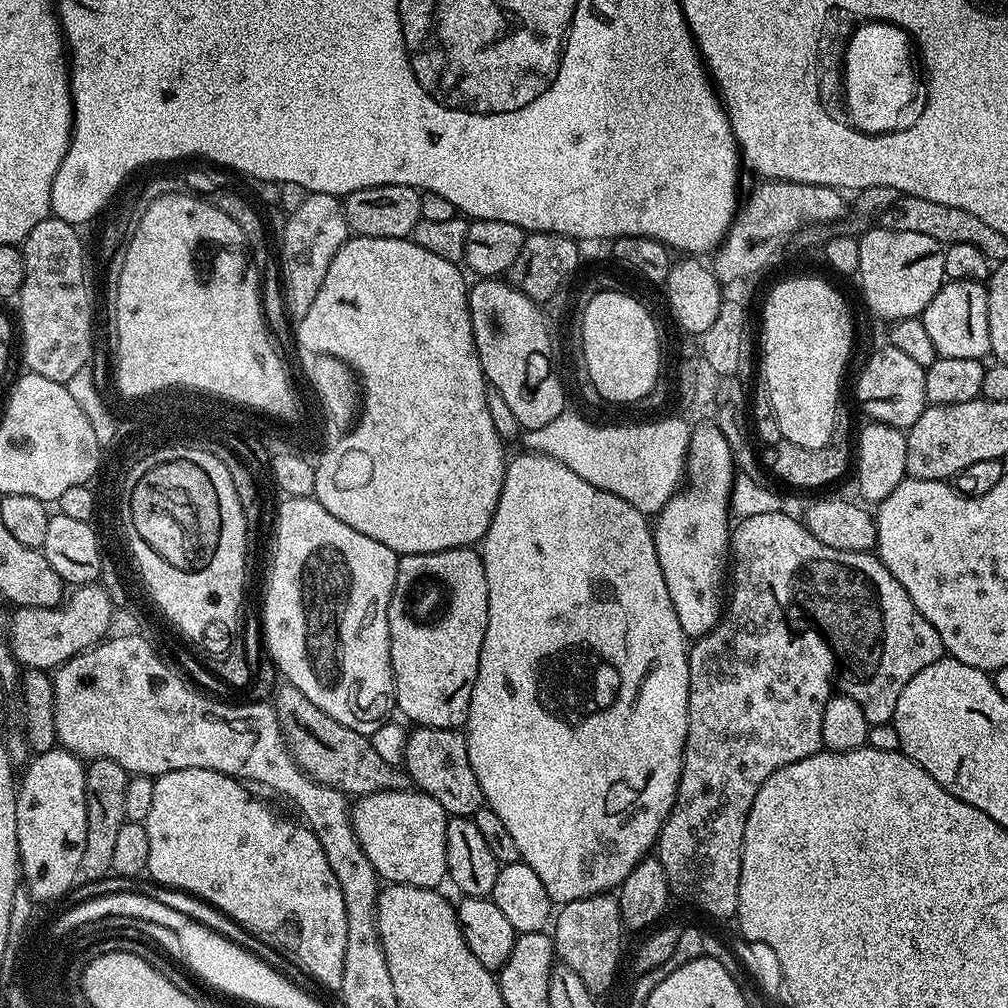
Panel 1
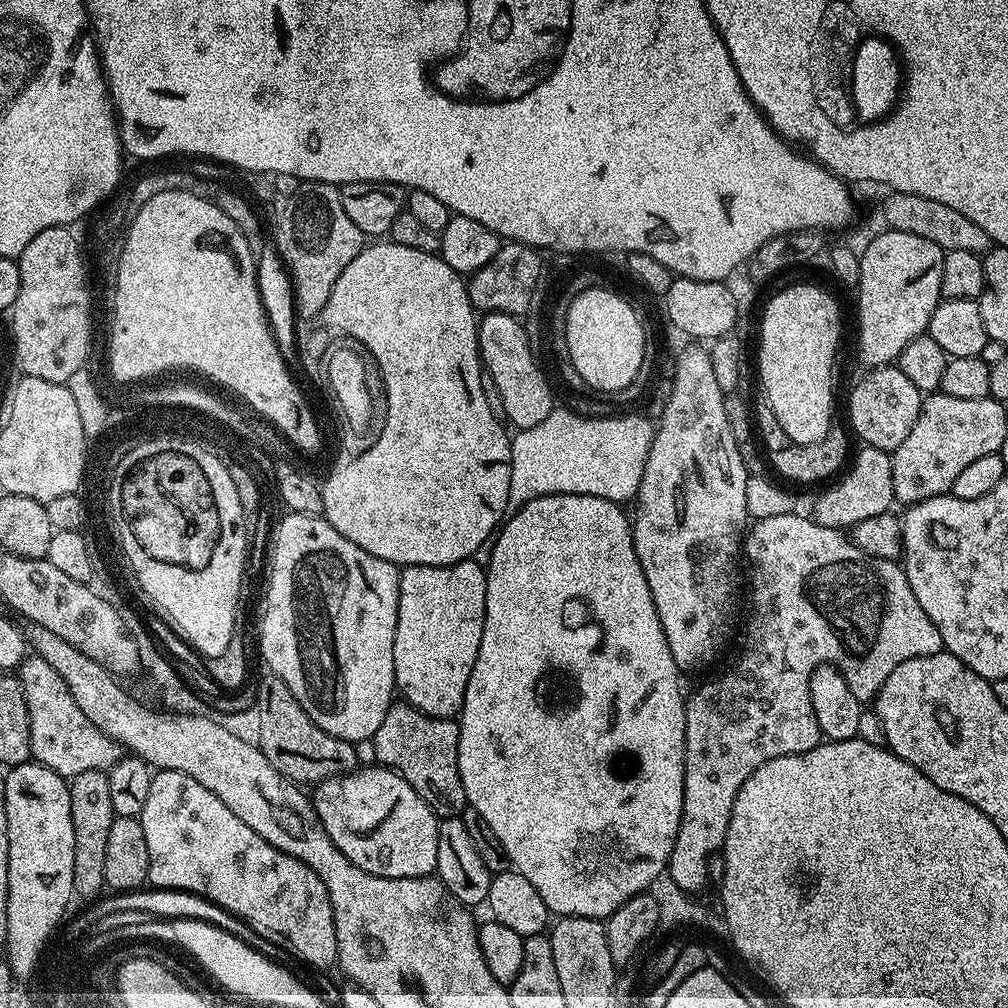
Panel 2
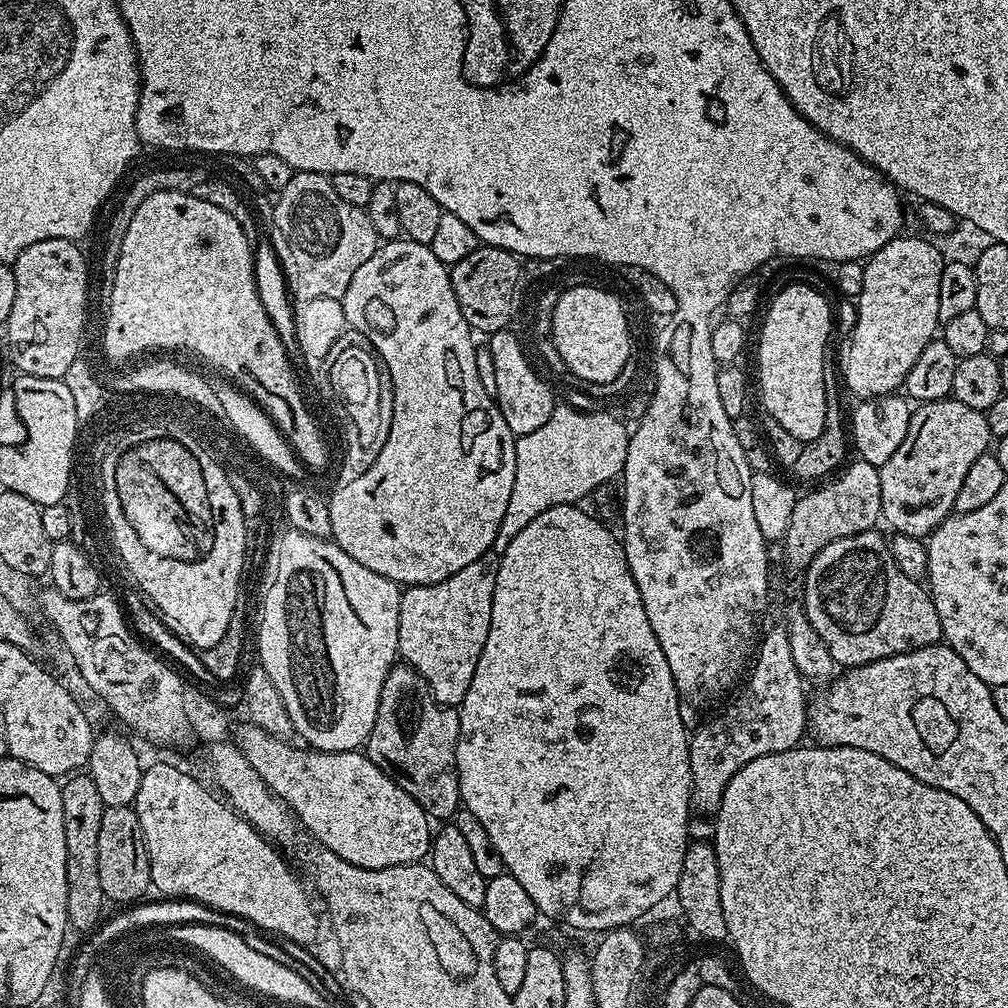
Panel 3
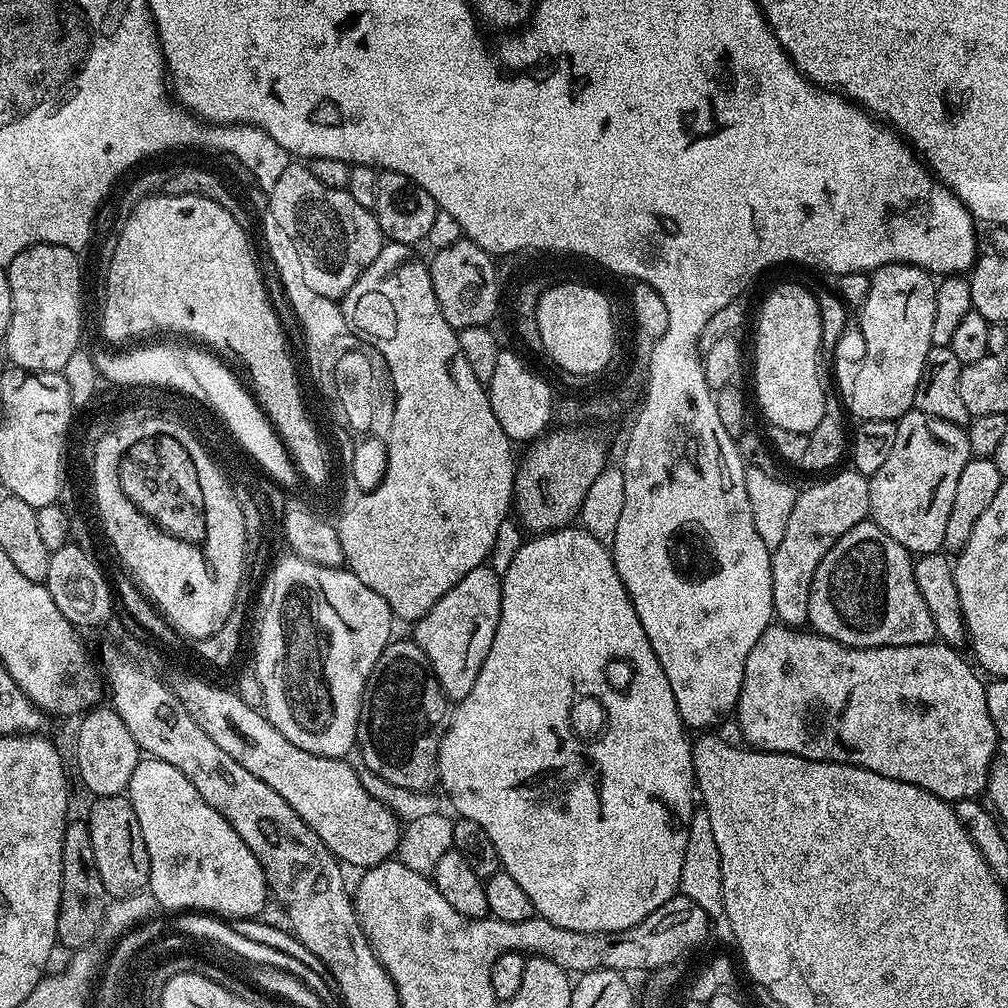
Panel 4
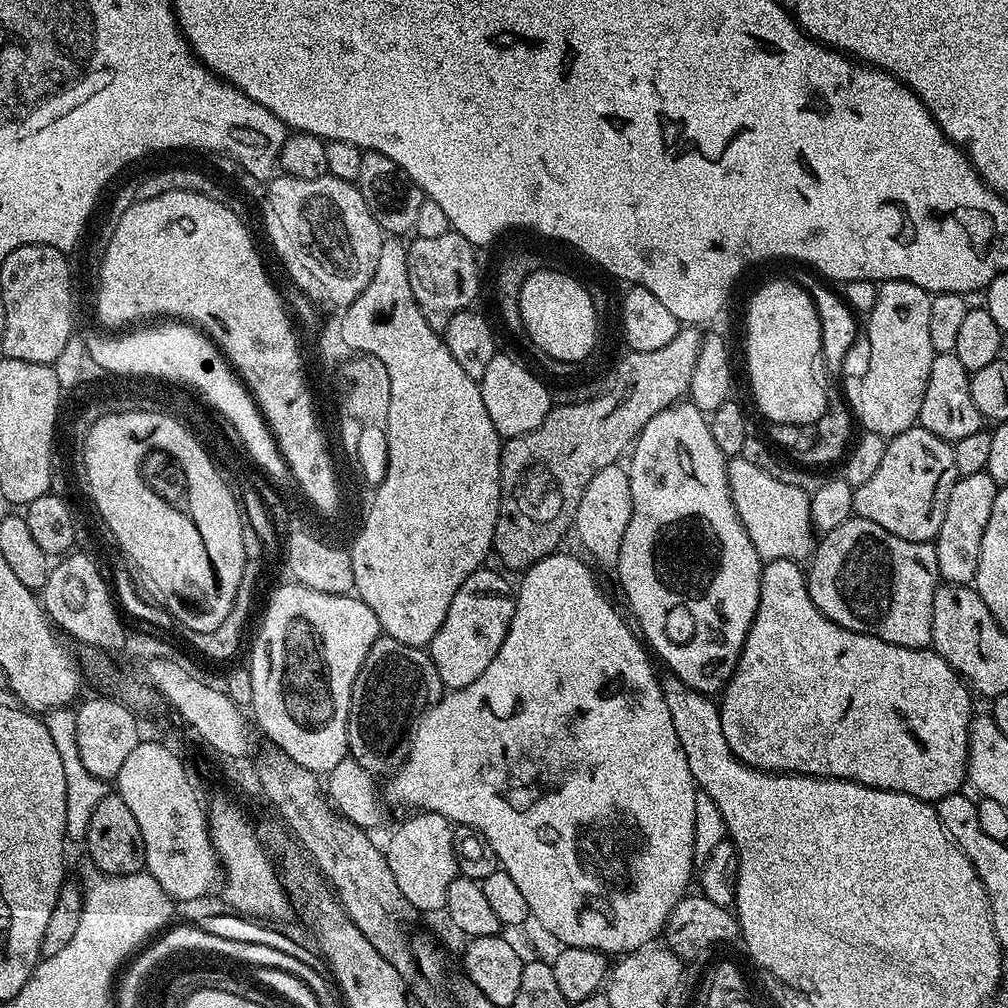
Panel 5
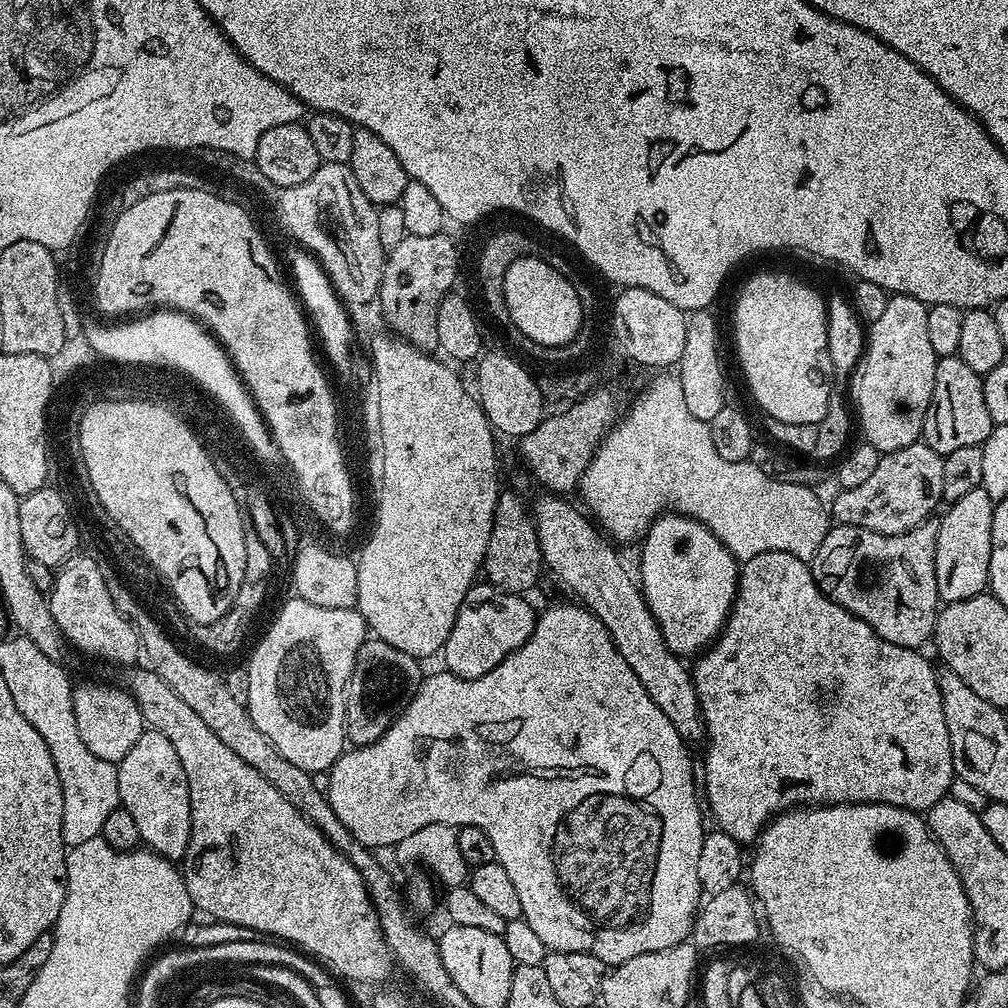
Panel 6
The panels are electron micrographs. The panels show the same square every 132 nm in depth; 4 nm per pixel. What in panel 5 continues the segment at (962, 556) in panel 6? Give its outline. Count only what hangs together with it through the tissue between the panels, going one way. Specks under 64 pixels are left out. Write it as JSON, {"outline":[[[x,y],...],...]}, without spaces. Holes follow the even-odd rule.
{"outline":[[[987,470],[960,476],[950,490],[950,502],[946,502],[946,518],[942,518],[942,530],[938,530],[934,541],[943,583],[968,586],[975,581],[978,554],[982,554],[982,534],[986,534],[986,522],[990,518],[990,510],[994,510],[997,491],[996,480]]]}

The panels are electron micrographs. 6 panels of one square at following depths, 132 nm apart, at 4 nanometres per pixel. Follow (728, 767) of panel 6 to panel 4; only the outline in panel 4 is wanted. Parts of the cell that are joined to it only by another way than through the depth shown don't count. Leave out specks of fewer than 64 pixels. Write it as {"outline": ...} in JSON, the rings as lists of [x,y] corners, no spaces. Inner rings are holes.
{"outline":[[[773,622],[764,631],[762,638],[754,642],[754,650],[750,650],[750,658],[746,658],[746,666],[742,674],[742,690],[736,703],[734,720],[740,723],[740,732],[744,735],[743,743],[762,752],[794,754],[831,764],[853,764],[859,768],[874,770],[874,774],[882,774],[882,778],[918,786],[949,802],[975,800],[987,789],[988,775],[992,773],[993,763],[998,756],[996,753],[998,737],[994,730],[994,722],[990,722],[990,713],[986,711],[985,681],[983,679],[980,681],[976,677],[977,669],[971,663],[968,665],[956,652],[959,651],[953,645],[943,642],[915,644],[914,646],[851,648],[842,642],[831,640],[829,636],[821,636],[815,630],[801,630]]]}

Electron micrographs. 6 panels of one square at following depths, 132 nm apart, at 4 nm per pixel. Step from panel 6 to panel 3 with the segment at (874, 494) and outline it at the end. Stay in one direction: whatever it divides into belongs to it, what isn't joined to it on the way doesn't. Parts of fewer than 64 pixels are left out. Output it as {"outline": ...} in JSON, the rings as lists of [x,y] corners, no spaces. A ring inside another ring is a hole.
{"outline":[[[949,398],[920,404],[912,413],[910,430],[906,430],[906,438],[902,438],[902,446],[898,446],[898,450],[894,450],[893,456],[890,457],[890,462],[886,462],[879,469],[882,478],[880,514],[883,523],[885,525],[888,523],[893,533],[901,532],[927,538],[946,517],[953,515],[958,489],[962,487],[970,466],[974,466],[974,462],[978,462],[978,458],[989,451],[993,440],[987,415],[965,406],[963,402]]]}

